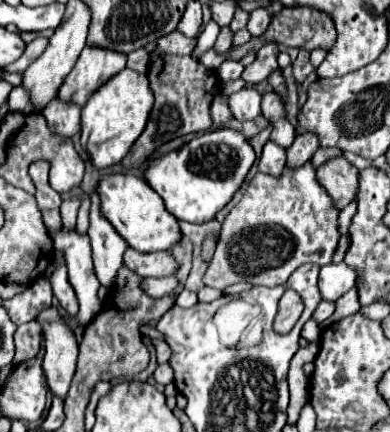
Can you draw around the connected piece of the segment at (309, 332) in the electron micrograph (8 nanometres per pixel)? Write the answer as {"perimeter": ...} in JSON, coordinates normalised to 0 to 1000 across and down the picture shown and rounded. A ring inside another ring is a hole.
{"perimeter":[[[792,738],[774,757],[774,780],[790,785],[792,792],[815,789],[821,782],[821,762],[815,748],[805,738]]]}

